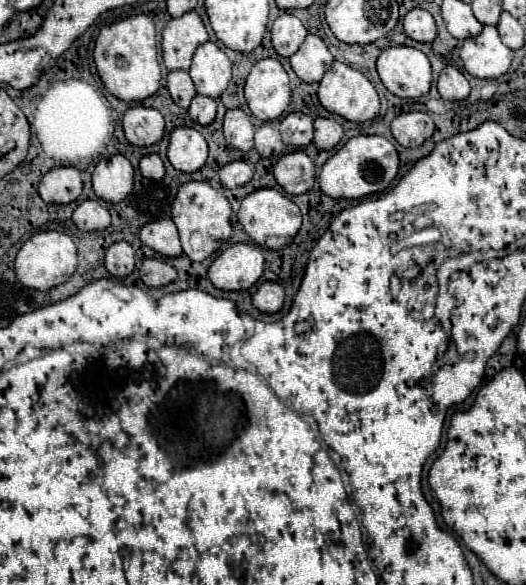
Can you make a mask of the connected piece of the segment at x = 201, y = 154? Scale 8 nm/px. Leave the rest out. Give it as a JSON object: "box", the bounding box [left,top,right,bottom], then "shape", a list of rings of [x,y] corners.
{"box":[168,128,208,172],"shape":[[[176,128],[168,142],[168,160],[180,172],[196,172],[208,158],[206,138],[196,128]]]}

